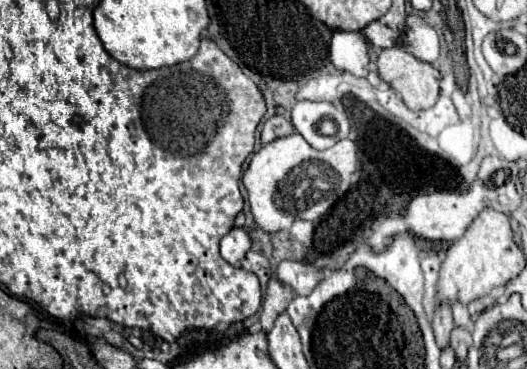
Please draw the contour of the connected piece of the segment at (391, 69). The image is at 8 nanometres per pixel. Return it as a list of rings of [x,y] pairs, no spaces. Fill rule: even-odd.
[[[391,46],[379,52],[377,56],[377,70],[381,80],[385,80],[397,94],[401,94],[403,102],[411,108],[411,110],[423,110],[423,108],[431,108],[437,98],[439,98],[439,80],[441,74],[427,62],[417,60],[413,54],[405,52],[401,46]]]

